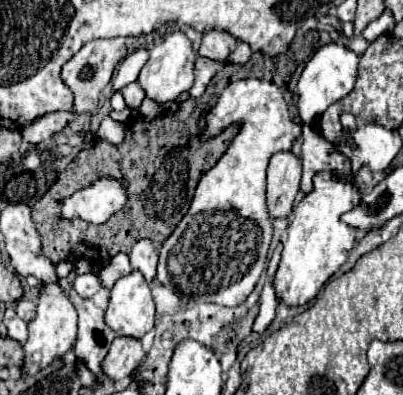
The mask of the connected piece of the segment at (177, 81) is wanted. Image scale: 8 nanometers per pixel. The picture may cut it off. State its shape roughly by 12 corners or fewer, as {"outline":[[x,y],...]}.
{"outline":[[182,30],[150,48],[138,82],[172,102],[194,84],[196,52]]}

